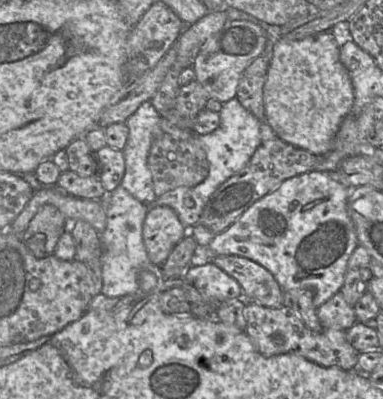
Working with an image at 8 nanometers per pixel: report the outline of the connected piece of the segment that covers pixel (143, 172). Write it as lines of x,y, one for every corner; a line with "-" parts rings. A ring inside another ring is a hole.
151,101
143,102
138,109
126,120
128,138
122,149
125,159
125,173
120,185
132,196
143,203
152,203
157,198
153,189
152,174
148,167
148,155
154,138
159,134
162,116

